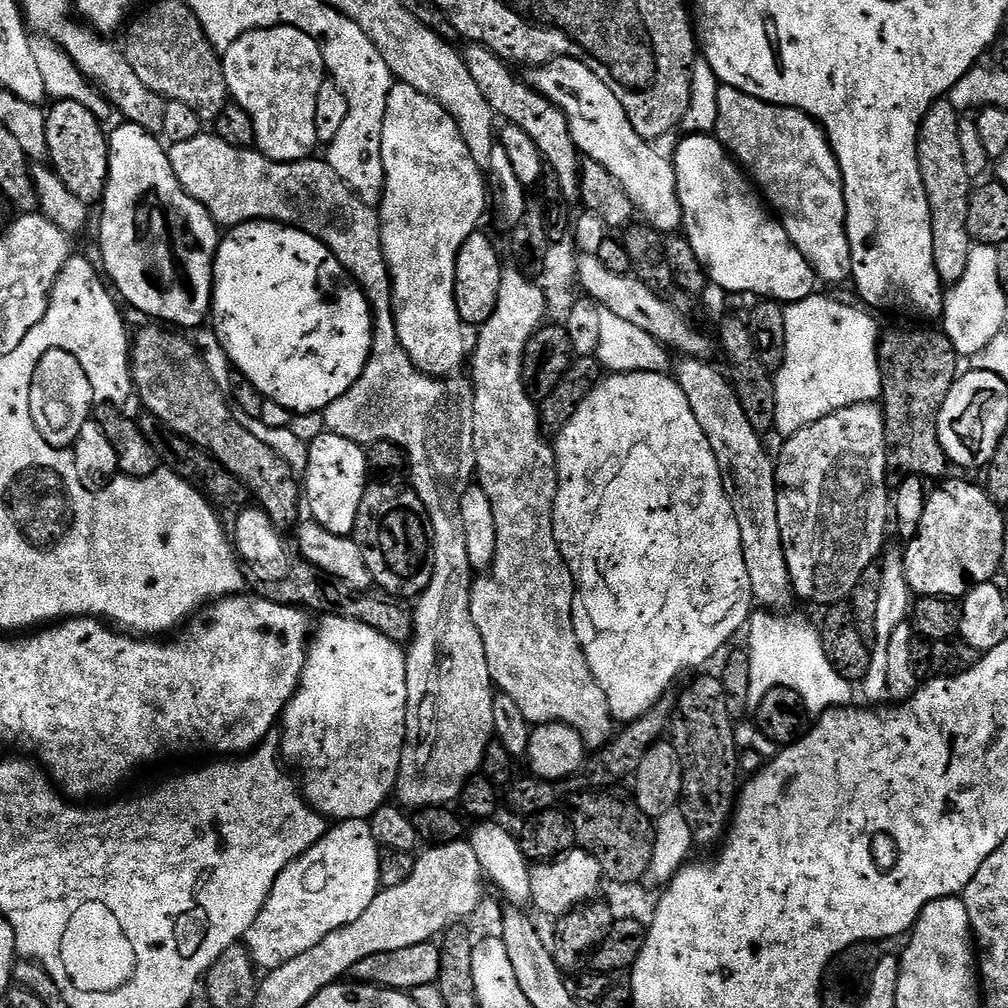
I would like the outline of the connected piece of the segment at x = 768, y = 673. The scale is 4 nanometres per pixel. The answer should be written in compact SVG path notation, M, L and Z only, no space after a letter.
M768 610L753 611L747 625L748 641L746 647L750 654L750 698L748 699L749 709L755 710L766 698L766 694L775 688L792 688L799 692L804 699L804 704L809 713L819 714L828 711L829 708L842 708L853 703L852 688L853 681L846 679L833 666L832 660L828 657L828 651L824 649L824 643L820 637L819 627L815 623L803 624L788 614L773 614Z

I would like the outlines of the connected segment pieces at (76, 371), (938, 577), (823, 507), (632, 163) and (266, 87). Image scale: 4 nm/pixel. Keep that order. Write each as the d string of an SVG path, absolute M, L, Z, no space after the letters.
M50 350L42 354L38 366L30 382L30 414L34 418L34 426L42 438L55 448L71 449L76 443L78 430L93 415L94 403L98 394L90 386L90 378L86 378L86 370L66 350Z
M948 478L936 493L927 497L922 513L921 524L917 526L908 548L903 549L906 566L906 582L917 597L951 596L963 598L968 591L979 584L995 581L996 571L1004 560L1004 516L1001 505L997 504L983 487L971 484L968 480Z
M876 402L851 404L798 430L783 443L780 460L778 456L775 461L778 530L782 530L791 589L797 597L812 604L831 606L847 601L854 586L858 586L858 578L862 578L862 570L877 563L886 548L884 535L888 532L888 518L890 522L890 481L883 407Z
M575 55L563 56L551 60L549 64L533 67L529 71L532 73L526 76L526 83L564 111L577 149L587 159L610 170L622 190L626 190L633 209L639 215L641 212L645 216L641 217L651 227L661 234L669 234L668 232L674 231L675 228L677 231L683 225L684 215L676 193L676 175L671 159L667 155L663 156L656 149L659 147L644 140L634 130L617 89L595 67L587 68L582 61L576 59Z
M288 24L259 28L242 34L234 46L223 49L222 63L228 95L250 114L259 152L283 164L309 159L318 148L314 114L318 107L318 90L322 90L326 82L318 42Z

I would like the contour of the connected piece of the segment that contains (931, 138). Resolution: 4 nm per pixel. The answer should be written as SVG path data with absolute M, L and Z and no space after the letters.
M951 99L938 100L925 114L918 134L918 166L922 170L922 182L926 186L926 198L930 206L934 266L940 279L948 286L957 284L962 274L966 274L966 262L974 243L966 230L966 213L970 211L974 180L966 174L966 162L962 159L962 142L958 138L961 119L961 113Z

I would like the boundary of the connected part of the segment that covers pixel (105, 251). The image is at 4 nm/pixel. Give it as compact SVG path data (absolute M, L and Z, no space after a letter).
M131 122L118 124L111 129L113 132L107 133L108 185L98 208L100 256L104 259L105 268L103 271L106 276L108 271L107 279L118 293L119 299L148 316L144 318L180 330L196 328L203 320L205 323L212 306L212 268L216 264L216 247L222 239L218 225L211 214L197 200L190 198L190 194L186 194L186 190L178 182L170 166L165 145L142 126Z

